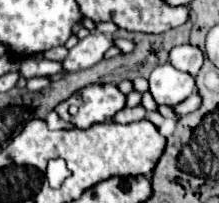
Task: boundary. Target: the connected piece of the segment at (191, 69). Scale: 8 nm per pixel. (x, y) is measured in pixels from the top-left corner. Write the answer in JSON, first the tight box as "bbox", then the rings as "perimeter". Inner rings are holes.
{"bbox":[169,45,203,75],"perimeter":[[[177,45],[171,55],[169,55],[169,61],[173,67],[177,67],[179,71],[185,71],[189,75],[197,75],[201,65],[203,65],[203,53],[199,47],[195,45]]]}

